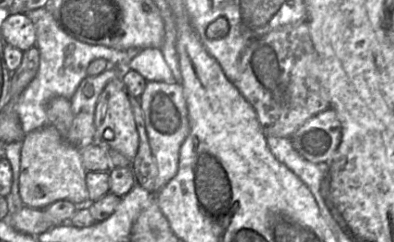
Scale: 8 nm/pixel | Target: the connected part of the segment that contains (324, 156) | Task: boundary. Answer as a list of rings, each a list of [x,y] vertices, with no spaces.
[[[329,107],[311,117],[289,139],[301,157],[324,167],[341,141],[341,124],[335,110]]]

